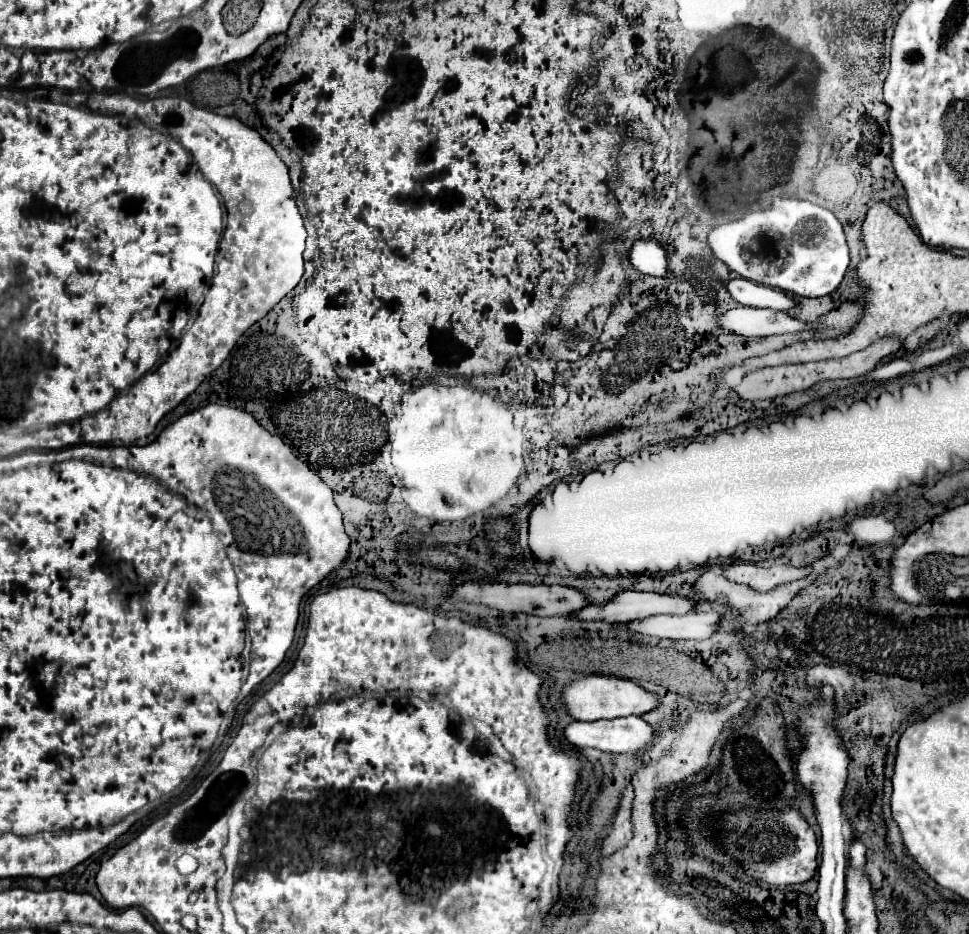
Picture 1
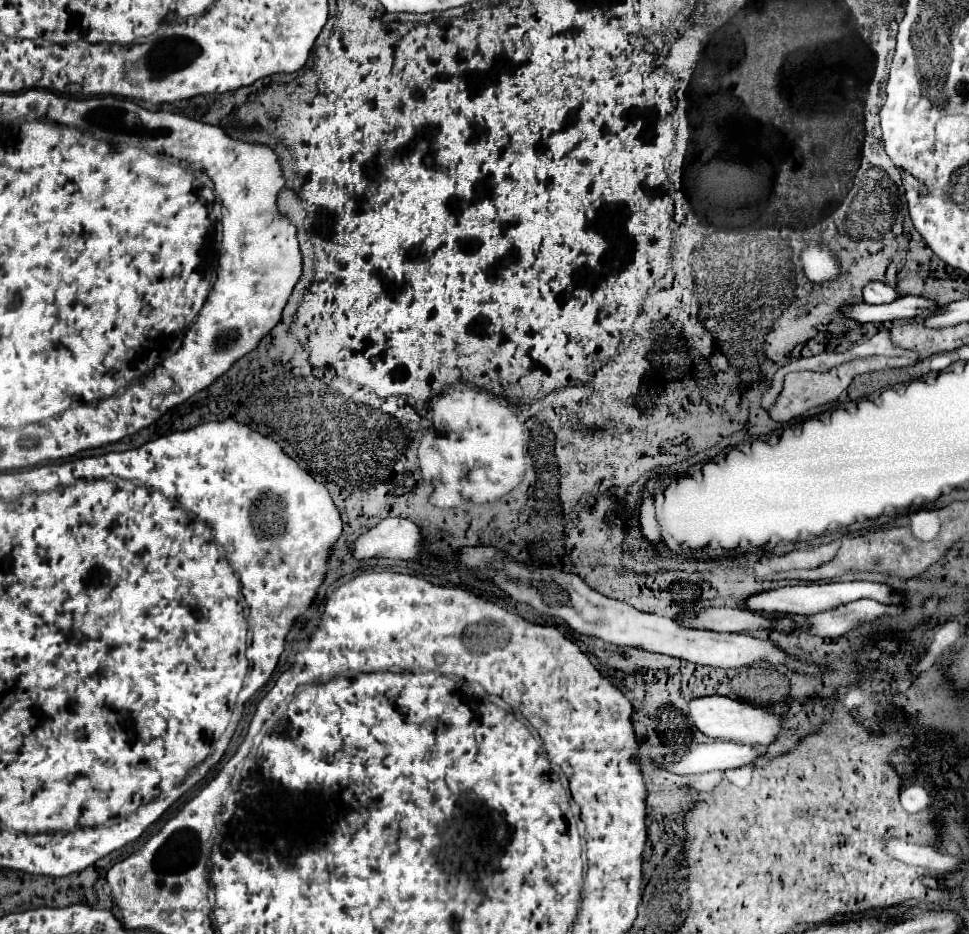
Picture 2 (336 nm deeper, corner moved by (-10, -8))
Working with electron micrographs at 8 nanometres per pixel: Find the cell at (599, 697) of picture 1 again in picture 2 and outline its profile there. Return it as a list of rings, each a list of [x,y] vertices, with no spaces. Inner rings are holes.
[[[718,695],[692,699],[688,703],[688,717],[694,721],[698,731],[702,731],[704,735],[708,735],[712,739],[728,739],[728,741],[746,743],[746,745],[756,745],[756,743],[768,745],[768,743],[776,741],[776,737],[782,731],[778,715],[766,713],[764,709],[754,707],[746,701],[730,699],[730,697],[718,697]]]

